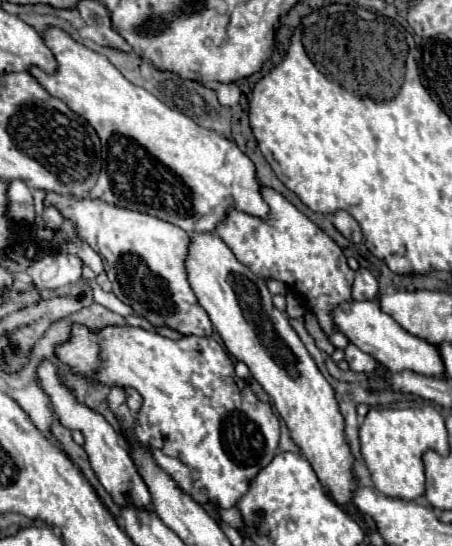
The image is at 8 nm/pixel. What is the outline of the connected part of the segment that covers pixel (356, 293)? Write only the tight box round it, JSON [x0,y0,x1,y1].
[353,268,377,300]

